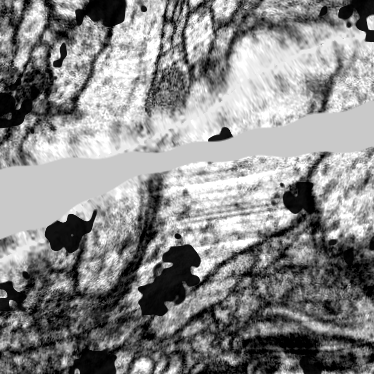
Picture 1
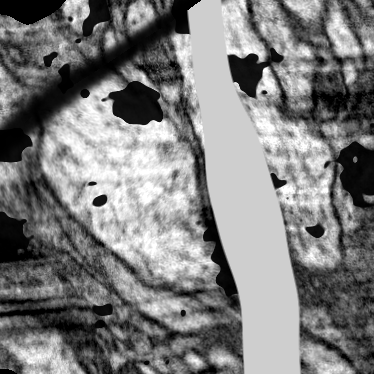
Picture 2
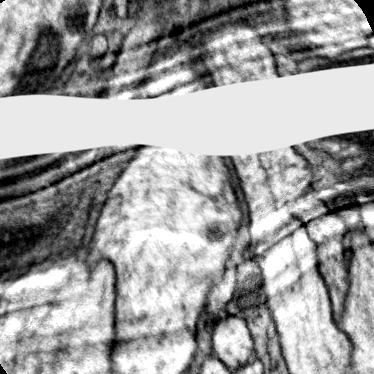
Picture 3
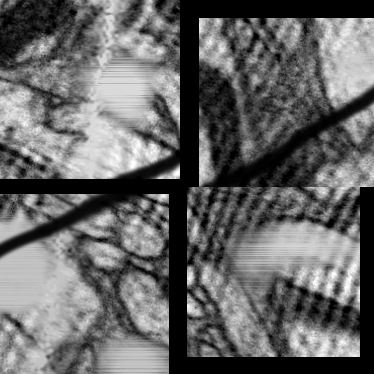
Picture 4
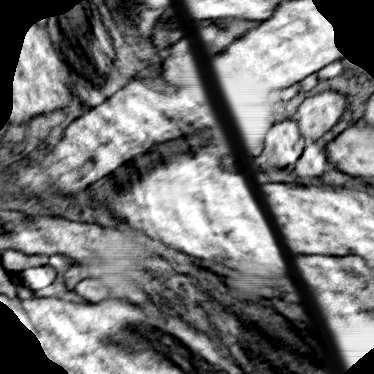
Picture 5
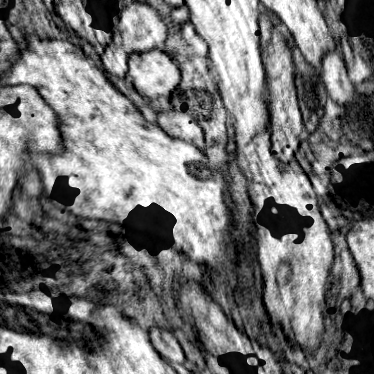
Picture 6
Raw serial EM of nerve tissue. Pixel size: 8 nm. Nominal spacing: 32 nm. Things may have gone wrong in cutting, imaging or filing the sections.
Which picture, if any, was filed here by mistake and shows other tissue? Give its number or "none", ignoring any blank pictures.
none

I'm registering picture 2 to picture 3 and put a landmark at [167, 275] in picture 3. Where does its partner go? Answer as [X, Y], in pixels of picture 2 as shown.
[94, 108]

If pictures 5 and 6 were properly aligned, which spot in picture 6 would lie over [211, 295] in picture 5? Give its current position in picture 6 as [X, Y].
[82, 259]

